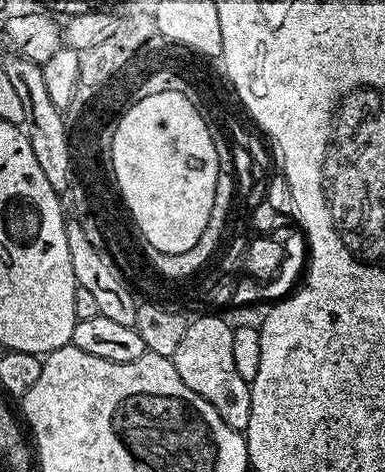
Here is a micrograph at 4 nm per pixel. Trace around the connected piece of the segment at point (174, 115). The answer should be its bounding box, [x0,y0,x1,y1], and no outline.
[115,92,216,255]

